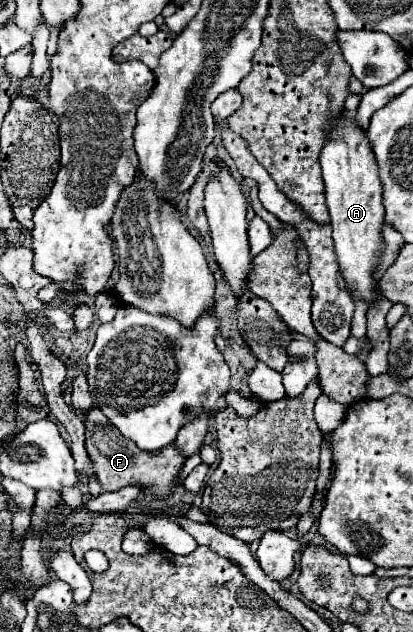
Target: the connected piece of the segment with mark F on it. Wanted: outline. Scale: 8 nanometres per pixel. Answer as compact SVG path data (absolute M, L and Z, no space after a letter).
M97 407L85 413L85 437L87 437L85 441L87 453L93 459L97 469L95 473L107 491L119 491L125 485L145 485L151 495L157 495L157 497L169 495L171 487L177 481L179 469L185 463L185 457L173 445L159 449L155 453L145 453L137 449L133 441L121 437L119 429Z

